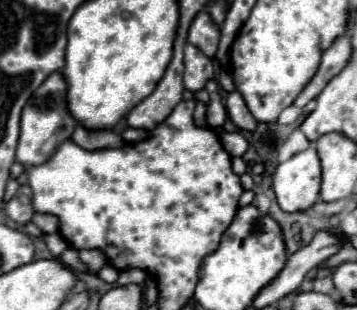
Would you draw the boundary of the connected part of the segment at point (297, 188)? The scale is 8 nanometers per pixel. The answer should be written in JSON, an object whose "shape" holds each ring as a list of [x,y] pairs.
{"shape":[[[316,149],[296,153],[274,171],[278,205],[288,213],[308,211],[320,195],[320,161]]]}

